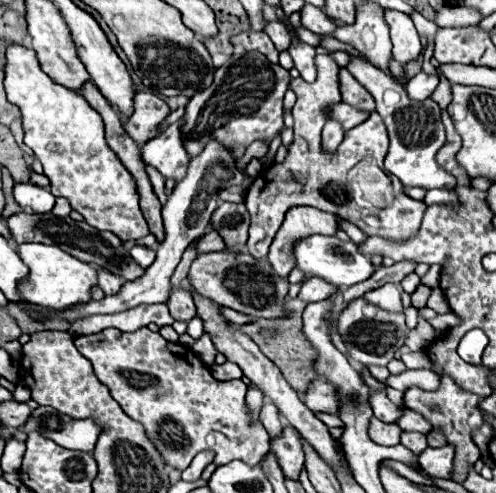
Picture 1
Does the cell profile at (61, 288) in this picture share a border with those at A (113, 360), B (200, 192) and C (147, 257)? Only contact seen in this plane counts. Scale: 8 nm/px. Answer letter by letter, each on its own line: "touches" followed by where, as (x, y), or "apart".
A: apart
B: touches (74, 307)
C: apart

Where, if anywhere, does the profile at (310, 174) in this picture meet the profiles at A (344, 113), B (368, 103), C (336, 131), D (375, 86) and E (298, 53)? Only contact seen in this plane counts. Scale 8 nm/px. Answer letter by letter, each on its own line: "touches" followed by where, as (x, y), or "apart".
A: touches (359, 123)
B: touches (339, 85)
C: touches (321, 139)
D: touches (387, 150)
E: touches (316, 71)

